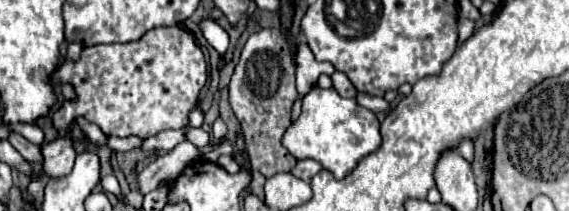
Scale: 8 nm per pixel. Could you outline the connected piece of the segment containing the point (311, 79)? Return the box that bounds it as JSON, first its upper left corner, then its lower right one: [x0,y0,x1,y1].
[295,43,335,100]

